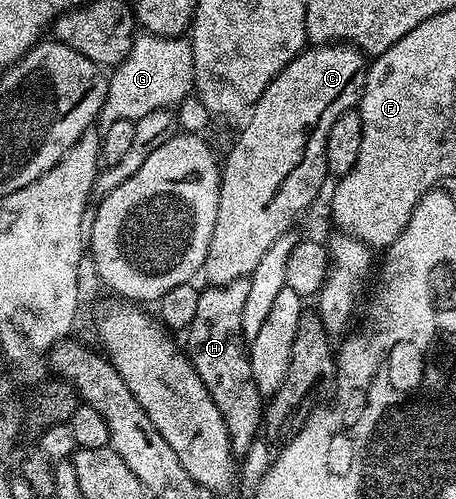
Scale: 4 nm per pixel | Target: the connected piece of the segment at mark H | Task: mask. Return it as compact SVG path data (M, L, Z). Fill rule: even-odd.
M248 278L231 281L222 287L206 286L201 291L199 305L189 330L184 332L183 335L184 350L188 354L195 373L199 373L199 381L203 381L203 385L207 385L207 393L211 393L211 401L215 401L215 405L227 425L229 444L234 456L237 457L247 454L252 449L253 442L256 441L257 435L259 439L259 432L263 427L263 397L255 385L255 377L251 373L251 361L249 360L247 344L245 338L241 335L243 308L249 296L250 286L251 281Z

